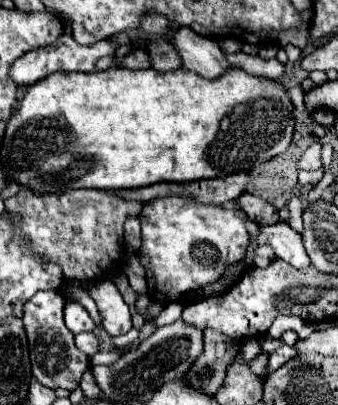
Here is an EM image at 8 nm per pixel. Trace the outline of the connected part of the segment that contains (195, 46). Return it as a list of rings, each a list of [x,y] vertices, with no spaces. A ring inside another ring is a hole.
[[[181,26],[179,30],[175,30],[175,34],[171,32],[169,42],[177,50],[177,54],[183,62],[183,68],[193,70],[205,78],[217,78],[225,70],[231,68],[231,64],[225,60],[223,52],[221,52],[217,40],[199,36],[187,26]]]

